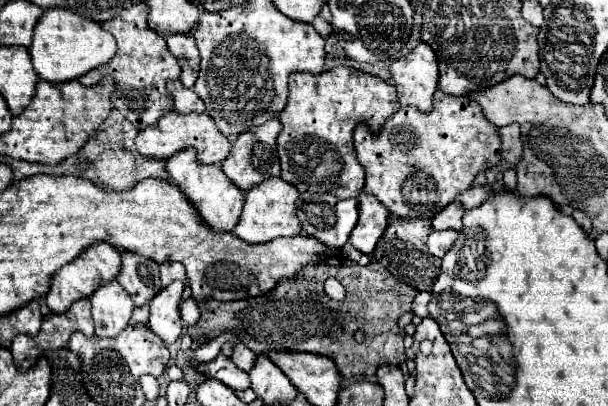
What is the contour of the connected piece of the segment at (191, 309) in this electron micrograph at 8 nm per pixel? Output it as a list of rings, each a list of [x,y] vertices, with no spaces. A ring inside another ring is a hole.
[[[192,296],[182,302],[180,312],[182,312],[182,320],[184,320],[186,324],[196,324],[196,322],[198,322],[200,310],[198,310],[198,304],[196,304],[196,300],[194,300]]]

